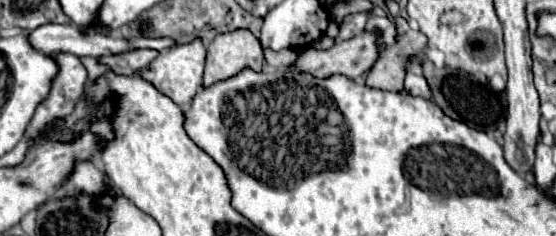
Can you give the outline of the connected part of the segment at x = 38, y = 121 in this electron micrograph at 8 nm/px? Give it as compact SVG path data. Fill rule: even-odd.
M51 55L53 59L57 59L59 65L59 73L53 77L49 95L45 101L39 103L25 135L27 137L35 137L45 123L49 123L51 119L57 117L67 117L75 103L81 101L83 91L85 91L85 83L87 83L87 71L83 67L83 63L79 61L79 57L75 55Z

